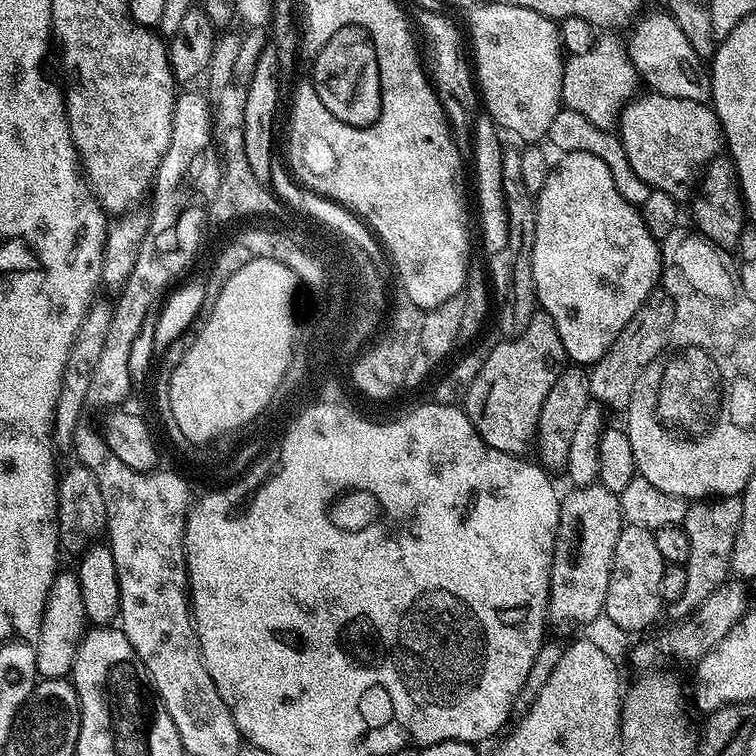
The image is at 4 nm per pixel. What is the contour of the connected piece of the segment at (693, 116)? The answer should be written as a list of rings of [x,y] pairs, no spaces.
[[[640,94],[629,100],[620,114],[618,135],[626,150],[626,158],[630,158],[630,166],[634,166],[634,174],[638,174],[638,178],[642,178],[642,182],[646,182],[649,188],[670,194],[677,202],[687,201],[695,193],[709,162],[715,156],[721,155],[720,120],[708,104],[690,102],[686,98],[648,95]]]

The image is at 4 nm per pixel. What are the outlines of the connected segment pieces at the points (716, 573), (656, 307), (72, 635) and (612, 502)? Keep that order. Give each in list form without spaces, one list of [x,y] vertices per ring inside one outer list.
[[[740,496],[705,498],[689,503],[682,525],[690,538],[690,558],[684,565],[686,594],[678,598],[678,602],[674,605],[675,611],[680,611],[680,614],[691,612],[702,602],[706,602],[706,598],[710,598],[710,594],[714,594],[718,586],[722,586],[730,579],[734,538],[738,538],[743,505]]]
[[[663,290],[649,294],[646,302],[642,302],[642,306],[634,314],[634,318],[626,322],[622,334],[618,334],[608,353],[597,364],[591,365],[588,377],[593,401],[605,409],[613,408],[614,411],[623,413],[630,406],[630,394],[634,390],[634,382],[638,382],[638,374],[642,374],[642,370],[667,349],[673,326],[672,295]]]
[[[57,571],[46,594],[46,606],[36,647],[36,670],[43,679],[63,680],[71,673],[76,661],[76,651],[86,631],[87,619],[86,606],[82,606],[82,586],[78,586],[75,571]]]
[[[599,482],[585,488],[573,487],[572,493],[560,501],[560,521],[556,527],[556,549],[552,559],[550,590],[548,591],[548,620],[572,628],[575,624],[592,624],[601,619],[606,602],[606,590],[610,586],[610,570],[614,558],[614,546],[622,527],[620,497],[606,490]]]

